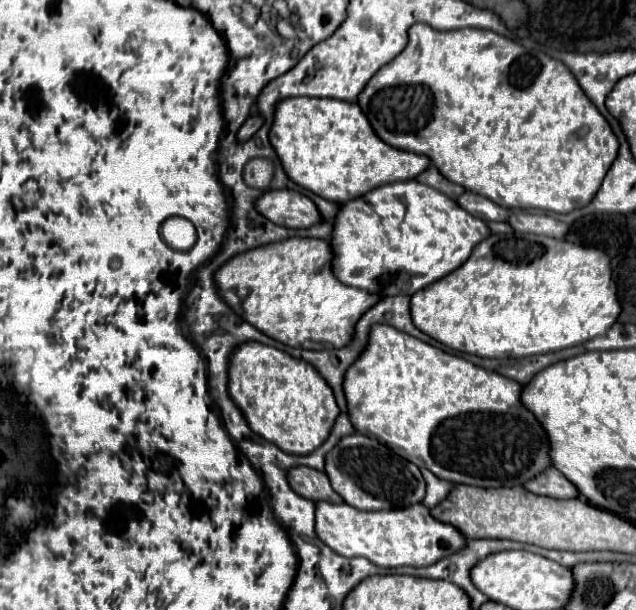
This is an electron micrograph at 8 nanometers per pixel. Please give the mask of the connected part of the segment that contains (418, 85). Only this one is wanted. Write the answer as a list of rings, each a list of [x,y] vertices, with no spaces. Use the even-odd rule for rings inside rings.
[[[415,23],[409,27],[409,43],[407,47],[387,65],[383,65],[365,85],[361,91],[357,105],[363,109],[365,117],[369,119],[373,131],[391,147],[413,151],[419,155],[427,155],[431,163],[441,171],[445,179],[451,179],[453,183],[483,195],[491,199],[493,203],[501,207],[515,207],[515,209],[543,209],[543,211],[553,211],[553,213],[569,213],[573,209],[585,207],[601,187],[601,181],[605,177],[605,171],[611,167],[611,163],[617,157],[619,151],[619,141],[613,135],[609,123],[605,117],[597,111],[597,107],[583,95],[583,89],[579,87],[577,79],[559,63],[557,59],[541,53],[541,51],[531,51],[525,49],[523,45],[515,43],[513,39],[501,37],[493,31],[485,29],[453,29],[453,31],[437,31],[425,23]]]

